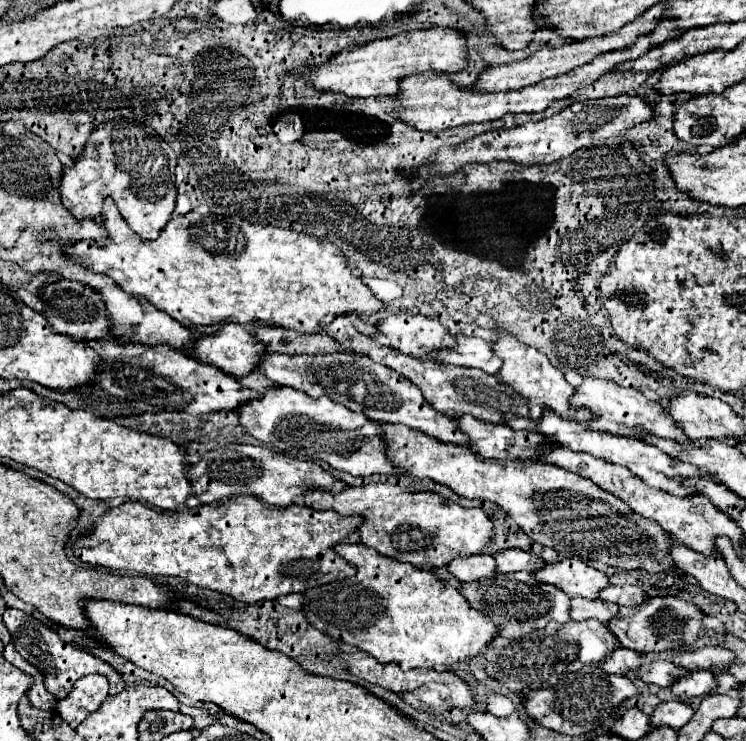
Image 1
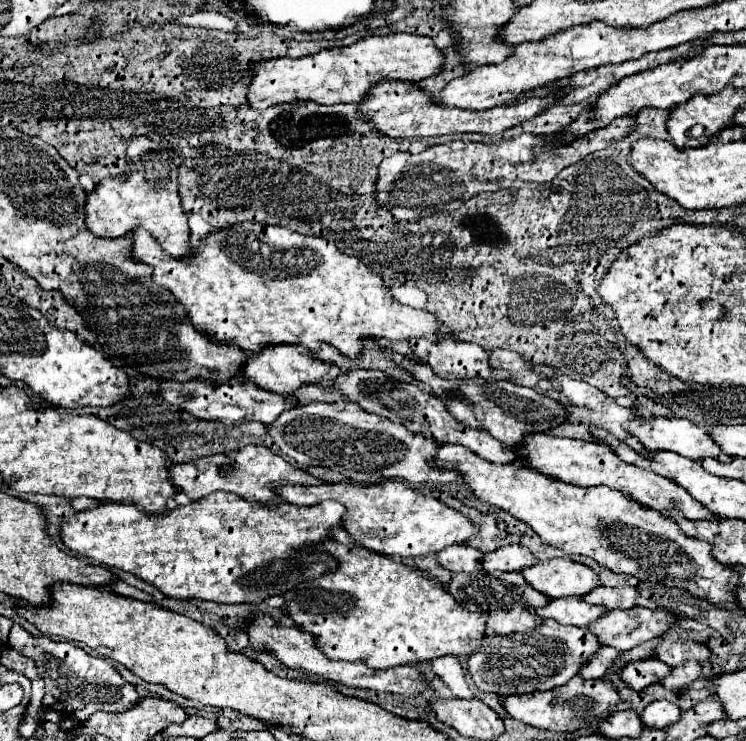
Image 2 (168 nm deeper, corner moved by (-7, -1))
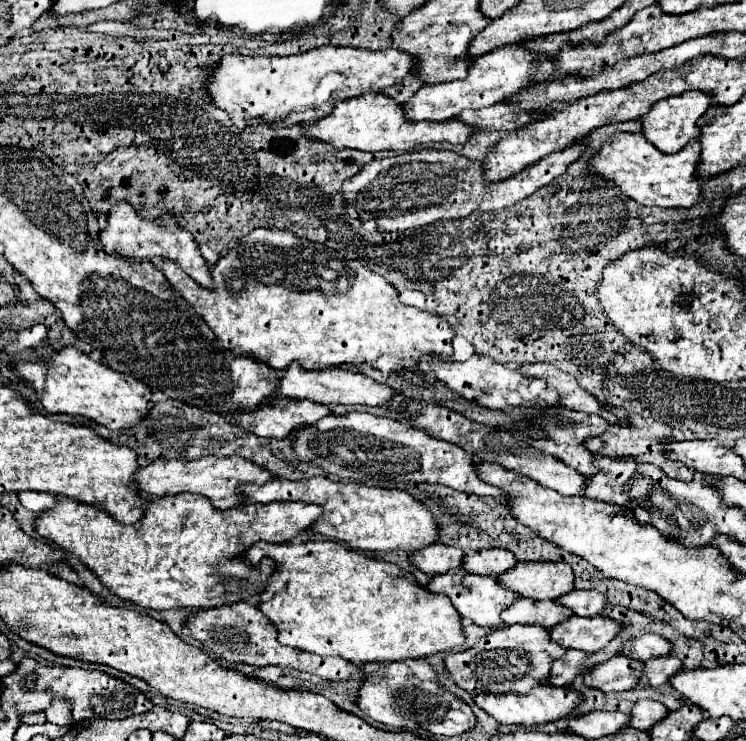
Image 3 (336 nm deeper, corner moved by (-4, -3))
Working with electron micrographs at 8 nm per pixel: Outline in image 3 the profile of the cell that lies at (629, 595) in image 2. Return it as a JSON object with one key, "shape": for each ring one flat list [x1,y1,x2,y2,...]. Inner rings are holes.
{"shape":[[572,590,564,596,560,596,560,600,556,600,556,602,570,608,576,616,588,616,588,618,602,614,604,606,608,604,606,596,596,590]]}

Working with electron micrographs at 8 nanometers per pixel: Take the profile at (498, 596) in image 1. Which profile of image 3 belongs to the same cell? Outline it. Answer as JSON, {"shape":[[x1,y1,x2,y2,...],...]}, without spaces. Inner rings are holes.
{"shape":[[452,570,452,572,446,572,446,574,440,574,440,576,432,576,432,580,428,582,426,586,430,592,436,592,436,594,446,594,454,608,458,610,458,614,462,618,470,618,474,624,490,630,492,626,498,626,500,624,500,614,502,610,512,604,512,600,516,600,518,596,512,594,510,590,504,590,496,578,492,576,476,576,476,574,468,574,464,570]]}

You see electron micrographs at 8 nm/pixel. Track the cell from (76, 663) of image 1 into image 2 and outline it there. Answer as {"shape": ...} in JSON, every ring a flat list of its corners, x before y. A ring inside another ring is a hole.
{"shape":[[13,624,9,634,9,646,19,650,23,656,35,660,37,670,39,674,43,674,45,680,43,704,51,710,57,710,61,714,73,714,83,722,97,710,123,712,139,700,137,690,129,682,125,682,107,660,95,658,75,644,63,644,51,638,37,638,29,634,23,626]]}

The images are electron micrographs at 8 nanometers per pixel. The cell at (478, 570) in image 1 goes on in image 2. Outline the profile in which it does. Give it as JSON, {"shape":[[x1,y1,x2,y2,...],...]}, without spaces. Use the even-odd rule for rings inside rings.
{"shape":[[467,544,463,546,451,546,447,550,441,550,437,554,437,562,451,570,453,574,457,572,475,572,483,564,483,552,477,548,471,548]]}

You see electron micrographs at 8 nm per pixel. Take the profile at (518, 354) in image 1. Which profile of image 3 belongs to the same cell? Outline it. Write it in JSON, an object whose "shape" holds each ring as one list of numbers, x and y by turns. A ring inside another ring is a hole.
{"shape":[[634,420,632,426,620,426,620,424,612,424,602,436,598,438,590,438,586,444,590,444,592,452,600,452,604,456,624,456,624,458,634,458,638,462,652,462,656,466,660,466,660,470,664,470,670,478,682,480,682,482,690,482,694,478,694,470,682,466,680,462,672,462,666,458,666,448,664,444,670,442,672,436,672,428,668,424,656,422,656,420]]}

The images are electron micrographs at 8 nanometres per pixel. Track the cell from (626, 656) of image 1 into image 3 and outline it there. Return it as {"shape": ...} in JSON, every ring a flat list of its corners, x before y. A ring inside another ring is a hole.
{"shape":[[568,650,556,664,552,664,552,676,548,676,548,684,552,686,566,686,576,678,576,672,584,668,586,652,582,650]]}

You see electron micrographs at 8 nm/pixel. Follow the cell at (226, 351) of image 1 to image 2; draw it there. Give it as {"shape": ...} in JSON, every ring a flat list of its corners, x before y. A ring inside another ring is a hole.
{"shape":[[267,346,261,352,253,352,247,356,245,364,243,364,243,376,249,382,255,382,259,388,269,390,269,392,277,392,277,394,291,394,295,388,303,386,303,384,323,384,323,386,331,386,333,380,341,374,343,370,339,370,333,364,325,364,319,362,317,358,305,354,299,346]]}

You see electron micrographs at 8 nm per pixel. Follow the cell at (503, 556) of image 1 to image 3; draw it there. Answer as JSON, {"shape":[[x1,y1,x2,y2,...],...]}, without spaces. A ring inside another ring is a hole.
{"shape":[[488,548,488,550,468,550,464,556,464,570,482,576,500,576,516,564,512,552,502,548]]}

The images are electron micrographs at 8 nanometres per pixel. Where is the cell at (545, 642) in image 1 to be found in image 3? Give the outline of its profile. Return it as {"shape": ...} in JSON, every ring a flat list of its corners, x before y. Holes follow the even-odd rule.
{"shape":[[514,624,480,638,472,648,464,652,454,652,444,658,446,672,450,680,462,690,476,694,508,694,508,692,530,692,550,674,550,662,560,658,566,650,548,638,546,628,542,626,522,626]]}

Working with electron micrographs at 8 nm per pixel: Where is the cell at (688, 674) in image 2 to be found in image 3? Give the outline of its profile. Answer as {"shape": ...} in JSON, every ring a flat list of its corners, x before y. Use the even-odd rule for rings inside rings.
{"shape":[[674,654,660,656,656,660,646,660,644,662,644,676,640,676,640,684,654,686,654,688,662,686,680,670,682,670,682,660,676,658]]}

